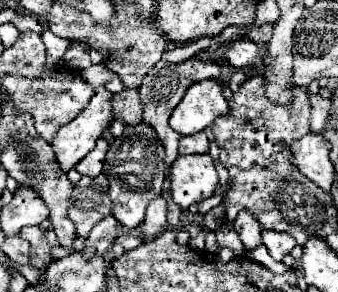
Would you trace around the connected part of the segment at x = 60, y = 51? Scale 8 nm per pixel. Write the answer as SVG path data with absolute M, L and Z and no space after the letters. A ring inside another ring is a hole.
M45 30L41 36L43 36L43 42L47 46L47 70L53 70L61 62L61 58L63 58L67 46L71 44L71 40L67 40L67 38L63 40L61 36L51 34L51 30Z

